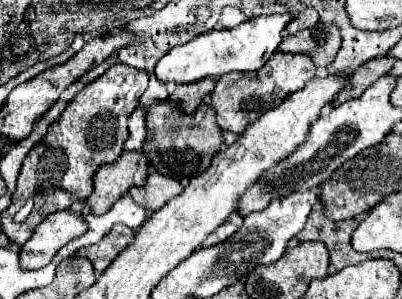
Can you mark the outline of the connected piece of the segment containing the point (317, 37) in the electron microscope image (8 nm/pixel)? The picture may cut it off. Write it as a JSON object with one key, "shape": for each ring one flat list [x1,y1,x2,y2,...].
{"shape":[[319,22,313,28,307,28,303,32,297,32,293,36,285,36,279,44,279,52,291,52,291,54,307,54,311,56,313,64,317,68,327,68,341,44,339,30,333,24]]}

